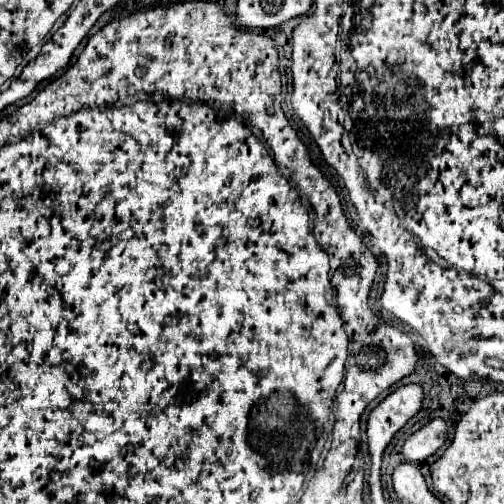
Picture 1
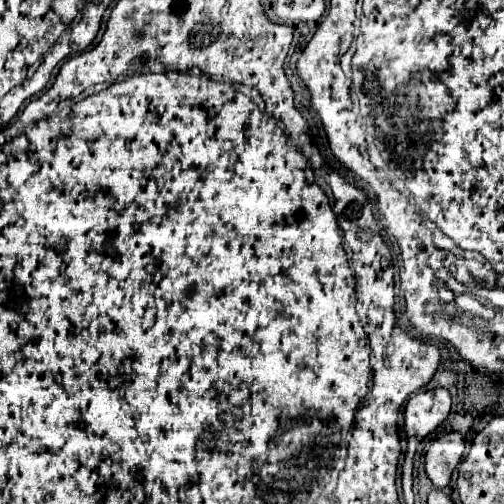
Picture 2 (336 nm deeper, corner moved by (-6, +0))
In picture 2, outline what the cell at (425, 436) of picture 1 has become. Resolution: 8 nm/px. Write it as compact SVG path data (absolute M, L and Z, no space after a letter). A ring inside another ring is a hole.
M448 432L436 438L424 456L426 474L434 486L444 488L450 482L454 468L464 456L464 436L460 432Z

